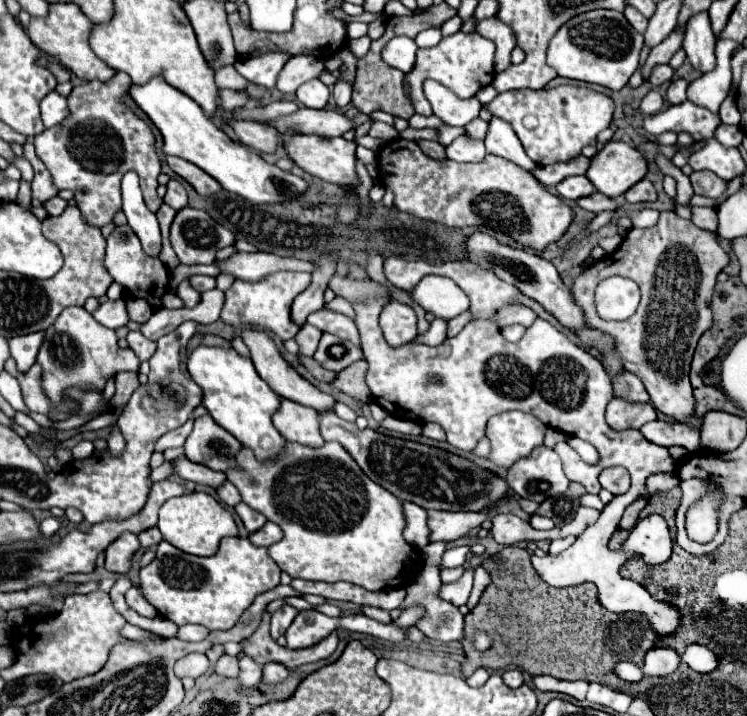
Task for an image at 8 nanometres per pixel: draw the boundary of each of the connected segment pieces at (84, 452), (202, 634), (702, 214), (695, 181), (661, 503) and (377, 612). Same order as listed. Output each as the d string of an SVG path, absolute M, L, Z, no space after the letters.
M82 440L73 449L72 456L75 460L83 460L90 457L95 451L92 441Z
M188 624L188 626L180 626L180 628L178 628L176 638L180 638L180 640L190 640L190 642L198 642L198 640L204 640L208 634L210 634L208 628L198 626L198 624Z
M692 206L692 222L698 228L716 232L716 228L718 228L718 224L716 224L716 208L712 208L712 206L702 206L702 208Z
M710 170L692 172L690 180L692 180L692 186L694 186L696 194L708 196L712 200L720 198L728 188L728 182L724 182L724 178L720 178L720 176L714 176L714 172L710 172Z
M672 488L670 492L658 492L648 500L648 506L642 514L662 514L664 518L674 518L680 502L680 488Z
M362 606L362 612L372 616L374 620L380 620L380 622L390 622L390 612L388 610L382 610L382 608L372 608L372 606Z

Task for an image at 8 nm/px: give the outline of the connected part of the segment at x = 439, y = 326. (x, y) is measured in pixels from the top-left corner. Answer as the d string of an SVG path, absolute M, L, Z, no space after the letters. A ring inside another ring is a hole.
M436 318L432 324L430 324L430 330L422 336L416 336L414 338L418 344L428 344L428 346L438 346L446 340L446 322Z

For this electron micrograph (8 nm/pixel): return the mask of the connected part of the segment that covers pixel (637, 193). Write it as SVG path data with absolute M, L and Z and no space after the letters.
M642 178L636 186L632 186L626 194L624 194L626 202L652 202L656 200L656 188L652 186L652 182L648 178Z

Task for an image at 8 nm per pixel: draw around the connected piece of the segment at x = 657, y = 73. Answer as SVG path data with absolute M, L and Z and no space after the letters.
M658 64L658 66L652 68L652 72L650 72L650 76L648 76L648 82L650 82L652 86L660 86L660 84L672 80L672 76L674 76L674 70L672 70L668 64Z

